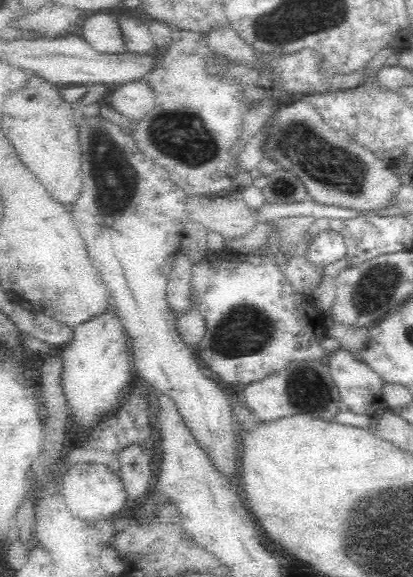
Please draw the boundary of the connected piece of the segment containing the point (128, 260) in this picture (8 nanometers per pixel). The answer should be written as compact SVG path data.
M60 83L58 87L70 94L78 104L79 123L76 125L76 133L81 153L82 189L68 205L70 215L84 240L88 258L110 292L111 310L117 316L123 334L129 341L136 380L147 385L156 397L175 402L200 445L208 451L216 466L235 484L238 467L235 439L237 425L231 418L230 390L201 369L193 347L188 346L181 337L177 325L178 314L170 307L166 297L169 273L175 256L181 252L189 232L192 231L191 223L186 223L189 219L184 210L188 194L152 159L138 159L138 146L132 130L114 122L111 117L101 115L99 106L94 106L91 102L93 94L78 92L70 83Z

